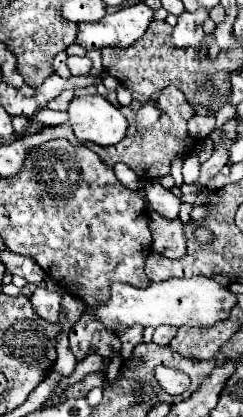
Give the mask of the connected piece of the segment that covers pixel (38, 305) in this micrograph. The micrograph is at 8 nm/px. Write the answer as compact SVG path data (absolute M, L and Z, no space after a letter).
M38 286L36 292L30 296L30 302L34 312L38 312L38 316L48 320L50 324L56 324L60 314L60 298L62 298L62 288L58 288L56 292L48 292L44 286Z

